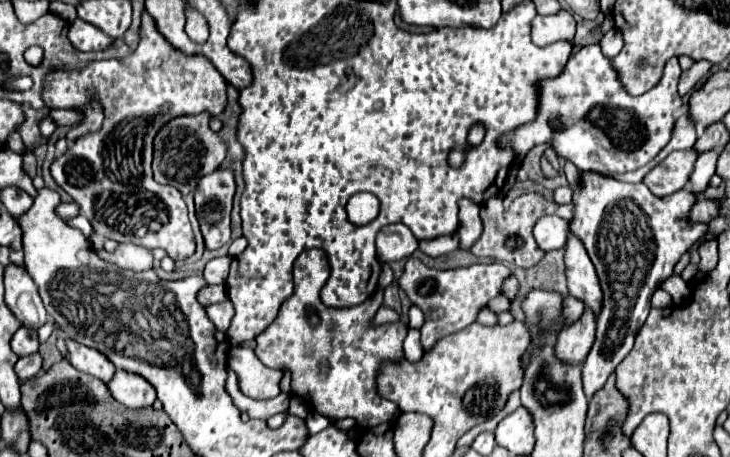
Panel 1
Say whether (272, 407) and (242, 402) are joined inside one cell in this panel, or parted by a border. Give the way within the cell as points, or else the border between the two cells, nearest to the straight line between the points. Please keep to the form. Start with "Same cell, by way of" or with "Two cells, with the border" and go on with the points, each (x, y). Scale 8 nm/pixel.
Same cell, by way of (257, 408)

